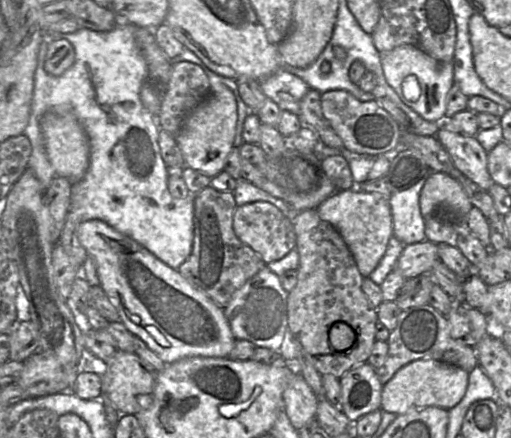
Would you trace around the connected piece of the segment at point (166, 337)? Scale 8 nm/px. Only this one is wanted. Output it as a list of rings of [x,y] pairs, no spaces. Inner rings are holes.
[[[98,219],[81,222],[78,239],[88,256],[93,258],[99,285],[118,310],[119,321],[158,355],[165,365],[186,357],[228,357],[237,339],[225,317],[224,308],[191,284],[177,269],[171,268],[139,243]]]

